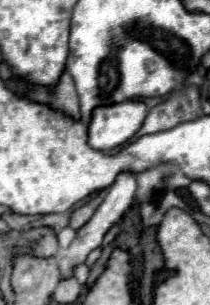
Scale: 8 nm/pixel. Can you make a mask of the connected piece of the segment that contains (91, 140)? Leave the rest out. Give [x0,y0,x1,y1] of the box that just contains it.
[88,101,148,151]

